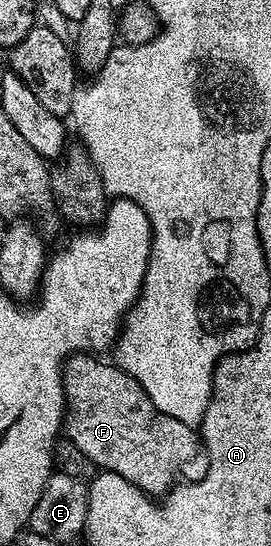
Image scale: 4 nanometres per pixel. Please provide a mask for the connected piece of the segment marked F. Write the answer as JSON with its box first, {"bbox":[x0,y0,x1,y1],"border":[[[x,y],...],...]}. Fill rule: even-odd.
{"bbox":[62,352,200,496],"border":[[[90,352],[80,354],[71,354],[65,362],[62,363],[62,391],[66,397],[66,413],[64,415],[64,434],[69,438],[72,444],[76,444],[76,448],[80,448],[80,452],[84,452],[84,456],[88,456],[88,460],[92,460],[92,464],[99,471],[107,474],[115,474],[116,476],[124,476],[124,480],[128,480],[136,488],[140,488],[143,494],[151,496],[162,496],[167,493],[175,485],[174,477],[178,474],[178,469],[193,456],[199,453],[200,438],[196,433],[195,427],[184,424],[180,420],[176,420],[172,416],[168,416],[164,412],[160,412],[156,408],[156,404],[152,404],[152,400],[148,400],[148,396],[144,392],[144,388],[140,388],[140,384],[132,376],[128,376],[113,361],[101,362],[101,357],[95,356]]]}

